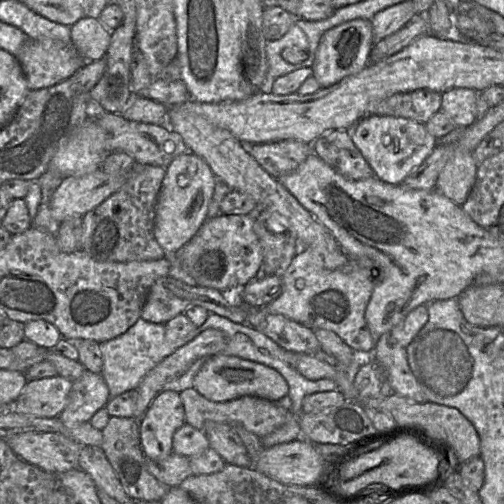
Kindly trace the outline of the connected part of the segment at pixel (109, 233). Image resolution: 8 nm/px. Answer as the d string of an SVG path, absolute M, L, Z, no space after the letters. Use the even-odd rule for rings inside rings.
M135 165L123 187L83 216L82 249L101 262L158 260L166 257L154 234L155 206L165 168Z

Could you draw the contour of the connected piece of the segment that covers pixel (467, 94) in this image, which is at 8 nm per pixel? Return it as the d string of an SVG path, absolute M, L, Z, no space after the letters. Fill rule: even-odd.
M452 88L441 94L441 111L457 127L468 127L477 120L477 91L467 88Z

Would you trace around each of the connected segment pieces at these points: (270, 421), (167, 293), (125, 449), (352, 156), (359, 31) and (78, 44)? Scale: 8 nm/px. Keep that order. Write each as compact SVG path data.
M190 388L180 392L184 406L185 423L202 430L207 421L225 423L230 426L241 424L246 430L258 437L272 433L287 421L290 410L278 406L275 402L255 396L242 396L231 401L214 402L203 397L196 389Z
M170 275L159 278L149 289L141 312L141 319L152 323L165 324L175 316L184 314L192 306L203 307L209 313L225 317L236 323L247 323L248 308L239 303L236 296L209 287L190 286Z
M110 416L107 426L102 430L101 449L115 471L126 493L137 501L159 501L168 488L161 484L147 469L146 457L140 445L140 427L134 418Z
M333 130L321 135L312 144L312 151L347 179L358 181L375 176L354 145L351 130Z
M354 19L327 30L321 37L311 66L312 75L322 88L330 87L345 77L363 70L369 63L374 45L374 35L370 20Z
M83 18L70 28L72 44L85 60L97 61L105 57L111 31L99 19Z

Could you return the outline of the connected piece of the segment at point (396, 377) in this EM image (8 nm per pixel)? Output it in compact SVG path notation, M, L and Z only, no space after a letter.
M420 305L409 312L400 324L381 335L376 343L375 360L386 370L393 393L418 403L425 403L428 401L409 367L406 349L414 337L427 323L428 319L429 313L427 305Z

